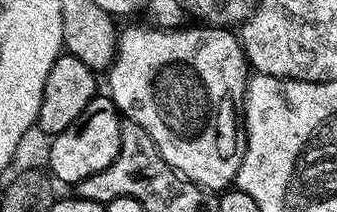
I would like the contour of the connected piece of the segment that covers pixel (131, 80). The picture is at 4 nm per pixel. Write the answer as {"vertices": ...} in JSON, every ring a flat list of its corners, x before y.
{"vertices":[[146,26,147,28,127,28,118,33,117,47,115,50,115,63,107,69,105,79,107,79,106,91,109,93,112,102,126,119,137,122,149,138,157,146,161,158,169,162,177,172,180,172,187,180,191,180,201,188,208,190,226,190,232,187,237,170,243,161,243,150,245,147,245,132,241,127,241,109,243,107,243,96,247,92,247,81,249,79,249,65,247,56,243,53,243,46,238,35,235,36,230,27,227,26,195,26,199,28,187,28,180,26,178,28,157,28]]}

